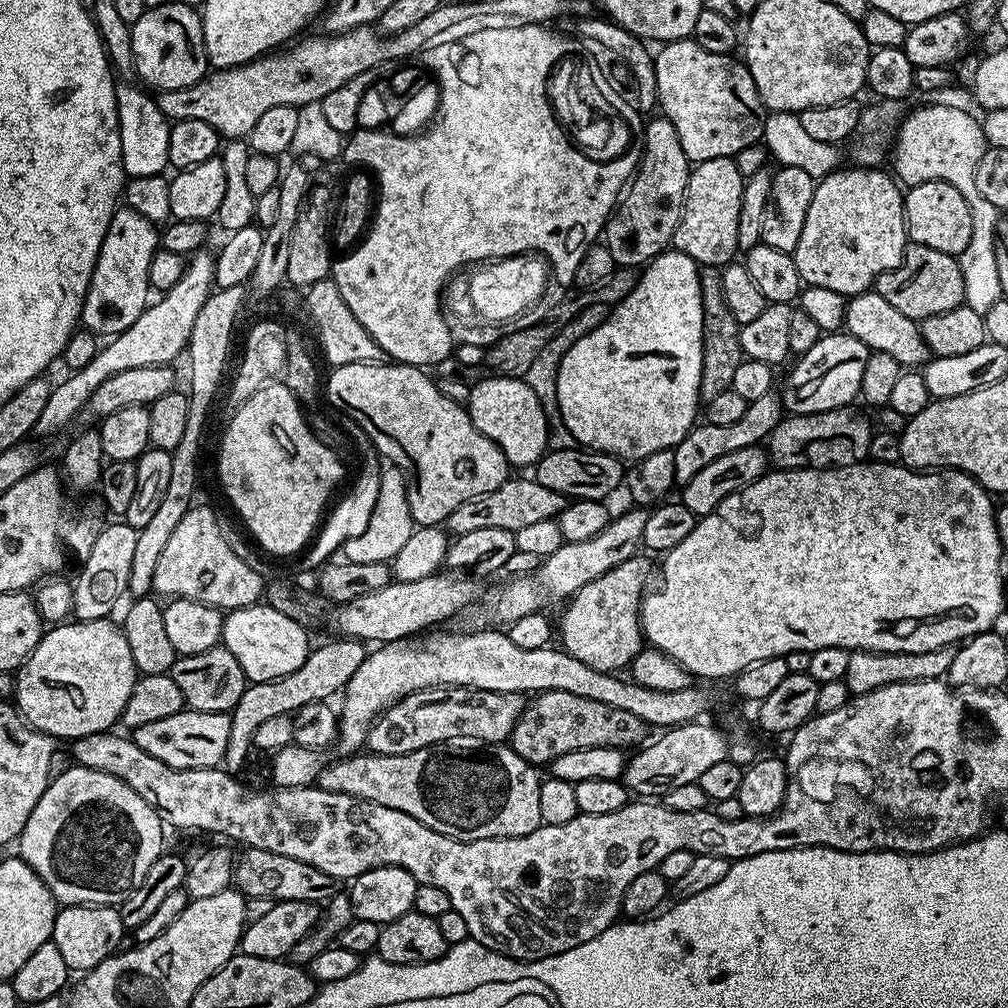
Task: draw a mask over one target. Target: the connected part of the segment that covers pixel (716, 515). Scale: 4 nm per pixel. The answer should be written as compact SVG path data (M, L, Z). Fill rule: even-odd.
M871 462L851 464L845 468L789 468L787 470L769 470L765 472L755 482L747 484L742 491L727 496L713 512L697 519L694 530L690 530L690 534L686 534L686 538L682 538L682 542L678 542L678 546L674 546L663 553L661 560L664 561L658 564L660 581L657 582L656 589L654 589L654 584L651 590L645 591L640 606L640 626L644 633L645 641L651 647L658 649L659 652L664 652L670 658L674 658L674 662L681 664L686 671L692 673L693 677L700 678L700 676L705 676L708 679L705 681L716 682L712 680L720 680L723 676L728 676L728 678L735 677L736 673L741 672L746 666L757 664L760 660L769 660L775 656L789 656L791 652L813 652L814 650L822 650L826 646L838 646L839 648L862 652L925 652L926 650L951 648L963 641L972 639L979 632L993 631L997 627L996 619L1004 612L1004 556L1006 556L1006 550L1000 541L1000 530L996 527L997 509L994 504L992 508L993 497L985 489L981 488L975 478L969 476L966 472L948 470L943 474L937 475L940 476L937 480L932 476L935 475L925 474L923 471L906 468L900 464L874 464Z

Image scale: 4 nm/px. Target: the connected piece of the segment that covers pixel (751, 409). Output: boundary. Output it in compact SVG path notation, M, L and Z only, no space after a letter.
M770 388L764 395L748 403L746 413L742 414L737 422L723 426L714 426L707 422L695 425L688 436L682 438L682 442L678 442L675 448L671 449L674 454L676 484L682 486L686 482L690 482L690 478L694 478L694 474L698 474L698 470L702 470L702 466L710 466L710 462L714 462L714 458L720 458L733 450L759 445L767 439L769 433L772 432L780 419L783 419L783 416L781 393L777 389L774 391L774 388Z

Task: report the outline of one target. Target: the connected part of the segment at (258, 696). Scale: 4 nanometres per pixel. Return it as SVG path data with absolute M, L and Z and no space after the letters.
M351 638L335 639L329 644L322 645L321 648L313 647L308 653L306 662L298 666L298 670L282 678L274 678L257 684L249 683L245 687L242 698L238 698L238 706L234 706L230 713L232 718L230 741L227 743L227 750L224 751L222 761L225 771L235 776L240 774L240 767L243 766L248 751L253 751L252 739L258 726L262 726L262 722L267 722L269 718L294 714L310 702L331 701L333 699L331 696L339 688L340 691L347 689L350 678L354 678L354 670L362 666L366 655L366 644L365 641Z

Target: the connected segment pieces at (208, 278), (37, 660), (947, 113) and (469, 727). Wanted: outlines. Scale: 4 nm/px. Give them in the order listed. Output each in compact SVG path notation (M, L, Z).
M200 250L187 261L182 278L166 293L159 297L160 301L149 303L144 313L124 332L111 337L108 344L101 347L86 362L86 366L67 373L68 378L56 384L46 402L42 415L35 423L33 433L38 437L50 436L64 429L80 411L86 407L93 391L106 382L114 374L122 374L122 370L134 370L134 366L171 365L176 355L183 353L188 347L188 339L194 327L194 320L202 309L209 295L214 291L214 266L216 261L213 253Z
M102 619L96 621L79 621L79 622L60 622L55 626L49 627L41 636L38 646L31 652L28 659L20 665L18 671L15 673L14 679L16 682L16 691L14 693L14 704L21 716L40 732L45 732L47 736L55 738L57 741L75 742L84 736L90 734L98 734L99 732L107 732L120 719L122 710L126 706L126 698L130 698L130 690L134 690L138 673L136 670L136 663L130 654L130 642L126 642L124 637L124 629L119 623L111 624L111 619Z
M928 104L913 112L911 109L900 121L894 147L890 152L890 164L896 167L894 176L901 185L941 180L954 186L954 190L966 198L972 211L972 233L966 250L962 250L958 259L962 270L964 303L970 306L970 310L978 310L981 314L990 310L990 306L1002 299L1003 294L1001 279L998 278L1000 259L997 256L996 240L996 227L1000 224L1002 213L991 202L986 202L986 198L982 198L982 193L974 182L978 162L982 162L982 154L987 147L984 125L977 117L975 120L970 113L963 112L952 104Z
M447 686L424 688L381 712L372 723L366 744L377 756L406 754L431 744L445 744L448 740L499 744L511 737L517 718L524 712L525 703L525 697L518 692L487 692Z

